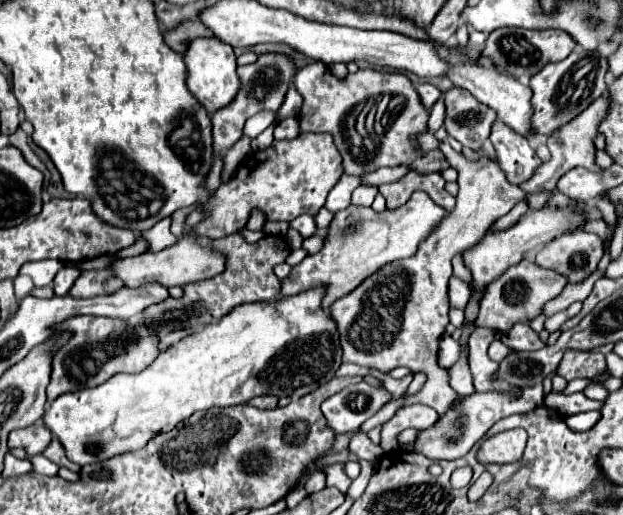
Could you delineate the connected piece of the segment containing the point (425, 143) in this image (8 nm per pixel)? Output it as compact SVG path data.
M430 131L420 133L420 135L416 137L416 143L418 143L418 151L420 151L422 155L426 155L428 151L438 149L438 139L436 139L434 133L430 133Z

